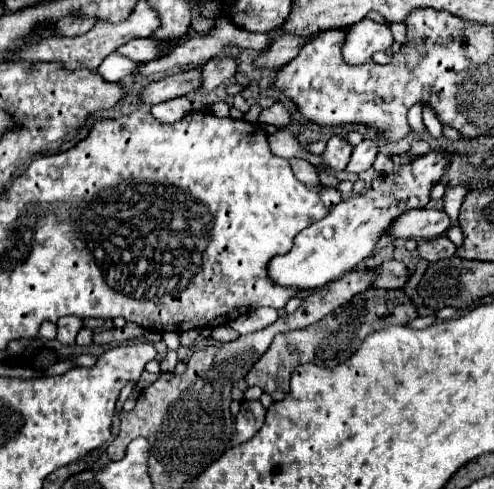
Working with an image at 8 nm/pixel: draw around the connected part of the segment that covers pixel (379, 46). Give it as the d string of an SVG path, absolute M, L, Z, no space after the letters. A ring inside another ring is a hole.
M362 19L360 23L346 27L346 41L342 47L344 61L348 65L366 63L376 51L384 51L392 45L392 35L388 23L376 23L370 19Z

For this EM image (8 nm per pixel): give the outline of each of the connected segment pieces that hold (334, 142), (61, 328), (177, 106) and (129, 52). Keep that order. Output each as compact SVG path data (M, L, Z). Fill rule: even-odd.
M334 135L326 143L326 149L322 153L322 161L326 165L326 171L328 173L344 171L344 167L348 165L350 155L352 155L352 145L342 135Z
M70 315L70 317L58 319L56 325L58 325L58 337L56 337L56 341L64 343L64 345L72 345L74 339L76 339L76 333L82 329L82 319Z
M176 97L152 107L152 115L160 123L176 123L184 119L184 115L188 115L190 111L192 111L192 101L188 97Z
M132 39L130 43L126 43L124 47L118 47L116 49L120 55L136 61L136 63L142 63L142 61L152 61L152 59L158 59L162 57L166 51L156 47L154 41L150 39Z

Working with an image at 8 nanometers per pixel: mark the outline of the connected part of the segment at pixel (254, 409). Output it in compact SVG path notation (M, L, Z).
M242 401L240 413L236 415L236 435L232 437L232 443L244 443L252 439L260 427L264 425L266 409L260 405L260 401Z

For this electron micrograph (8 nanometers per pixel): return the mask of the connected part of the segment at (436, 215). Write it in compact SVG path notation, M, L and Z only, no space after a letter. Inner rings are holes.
M416 209L416 211L404 211L388 231L384 231L384 237L390 239L434 239L446 233L450 227L450 219L444 211L438 209Z

